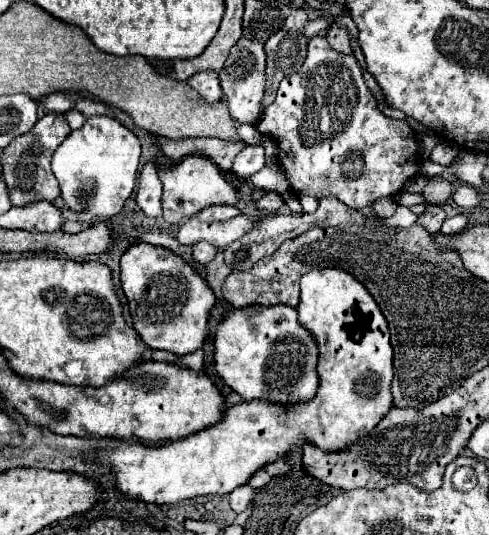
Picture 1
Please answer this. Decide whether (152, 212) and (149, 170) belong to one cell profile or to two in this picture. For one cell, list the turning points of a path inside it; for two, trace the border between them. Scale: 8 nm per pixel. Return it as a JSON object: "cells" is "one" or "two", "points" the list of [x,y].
{"cells":"one","points":[[142,203]]}

